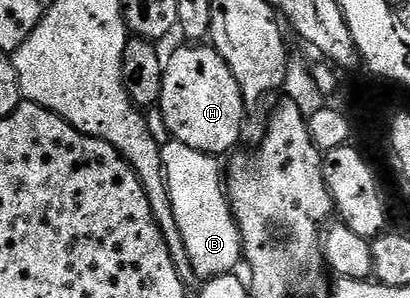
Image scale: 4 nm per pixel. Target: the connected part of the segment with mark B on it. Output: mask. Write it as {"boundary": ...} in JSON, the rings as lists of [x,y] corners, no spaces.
{"boundary":[[[172,138],[167,142],[160,147],[162,166],[166,172],[173,216],[183,237],[192,272],[201,282],[232,273],[243,260],[244,243],[239,223],[226,195],[223,167],[212,154],[203,153]]]}

